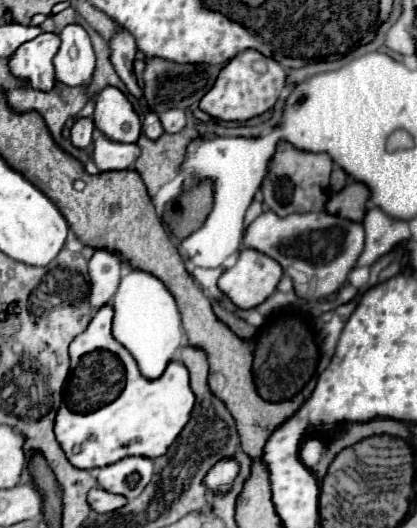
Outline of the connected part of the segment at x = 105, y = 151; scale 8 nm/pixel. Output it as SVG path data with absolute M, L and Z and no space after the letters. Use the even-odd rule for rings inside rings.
M100 135L94 141L92 161L100 171L122 171L130 169L140 155L138 143L116 143Z

